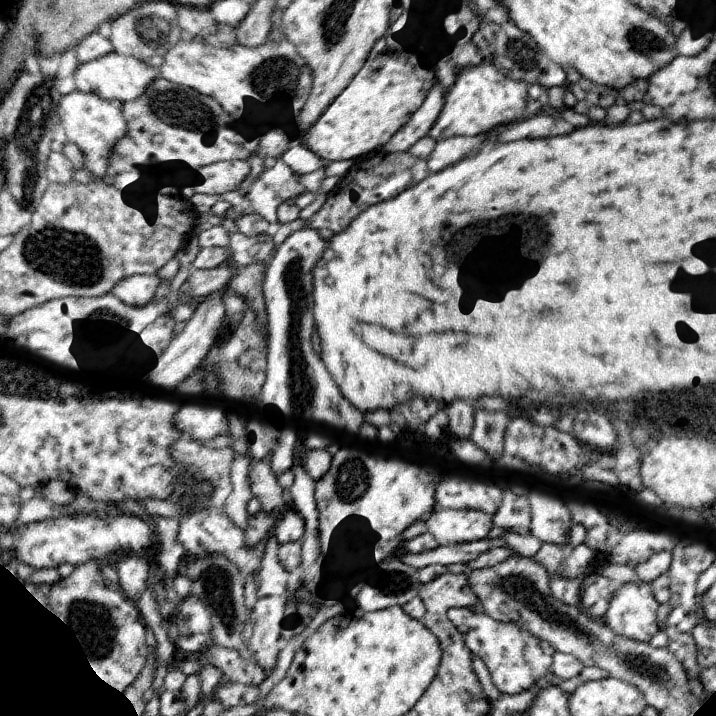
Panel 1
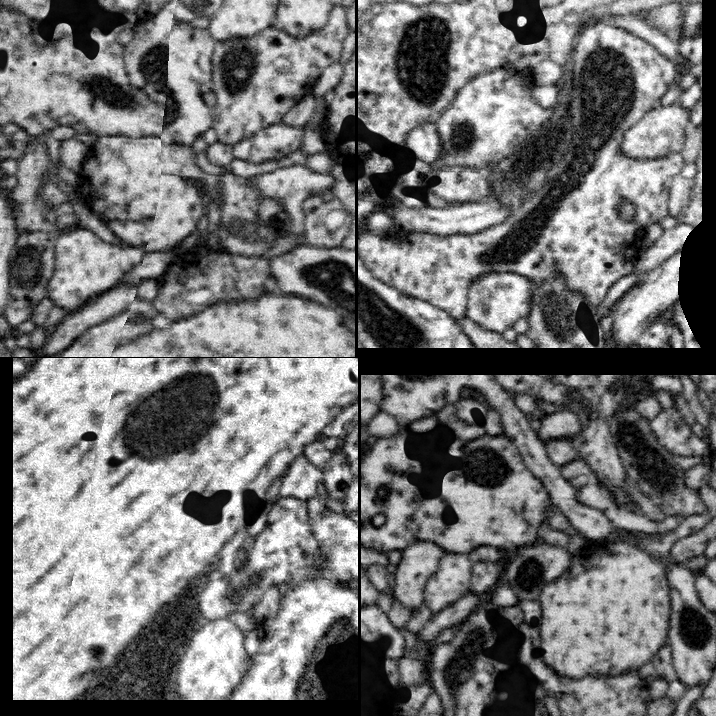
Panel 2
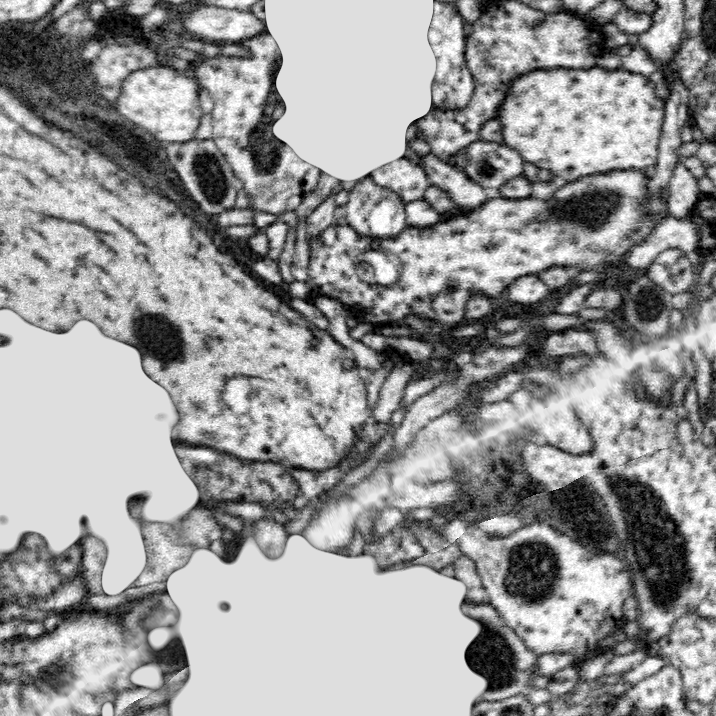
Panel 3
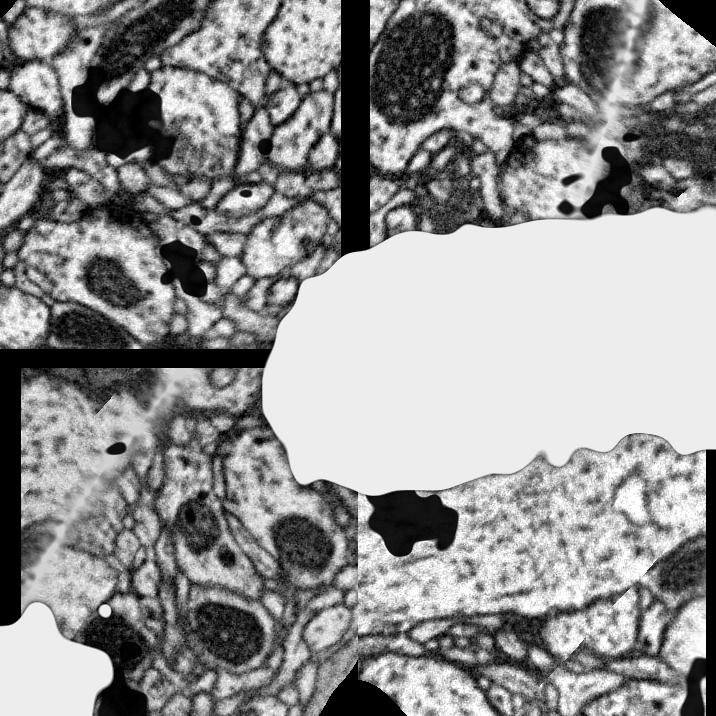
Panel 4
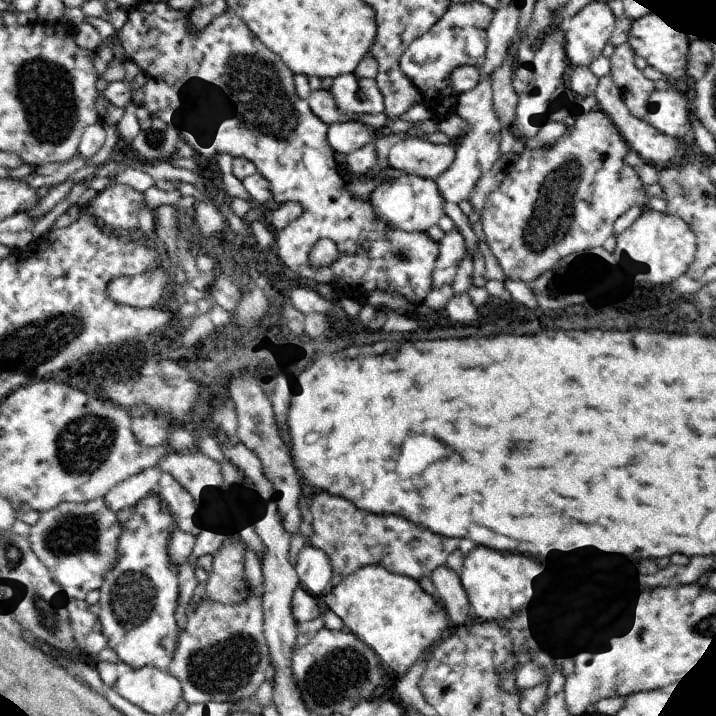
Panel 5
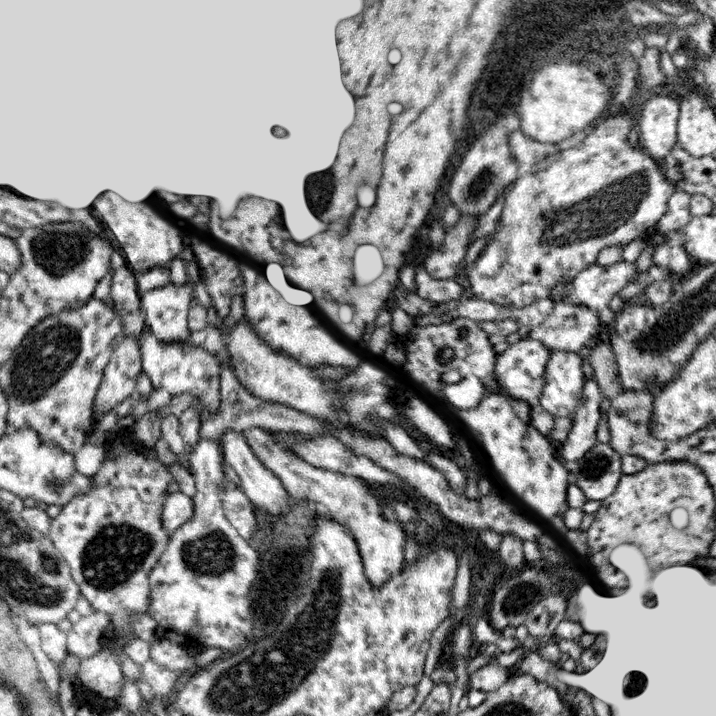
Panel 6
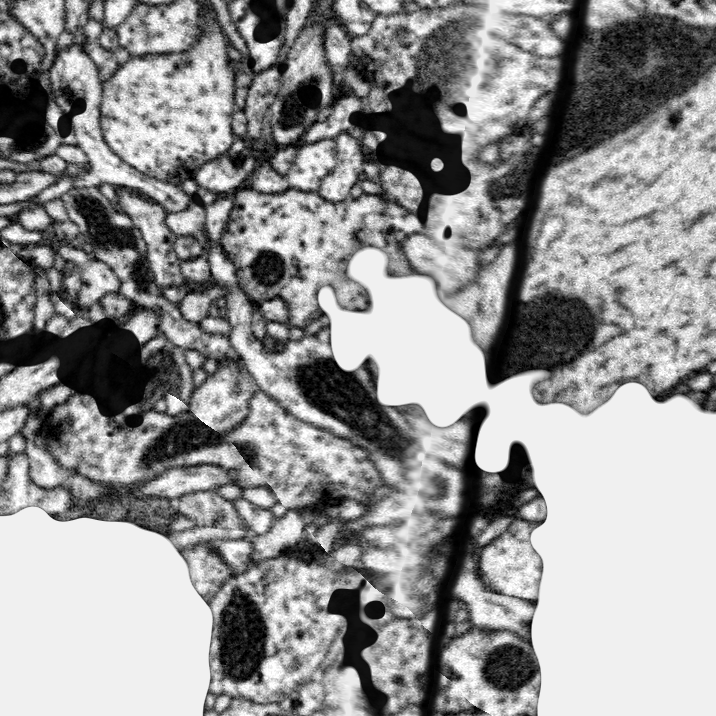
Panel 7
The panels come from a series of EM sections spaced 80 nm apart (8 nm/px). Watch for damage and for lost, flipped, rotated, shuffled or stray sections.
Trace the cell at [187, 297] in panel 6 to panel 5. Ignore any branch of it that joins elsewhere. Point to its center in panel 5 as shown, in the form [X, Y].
[313, 567]

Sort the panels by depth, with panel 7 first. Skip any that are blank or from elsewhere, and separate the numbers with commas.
7, 2, 1, 6, 3, 5, 4

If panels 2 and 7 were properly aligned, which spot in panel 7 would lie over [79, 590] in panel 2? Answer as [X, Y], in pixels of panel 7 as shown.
[668, 186]

